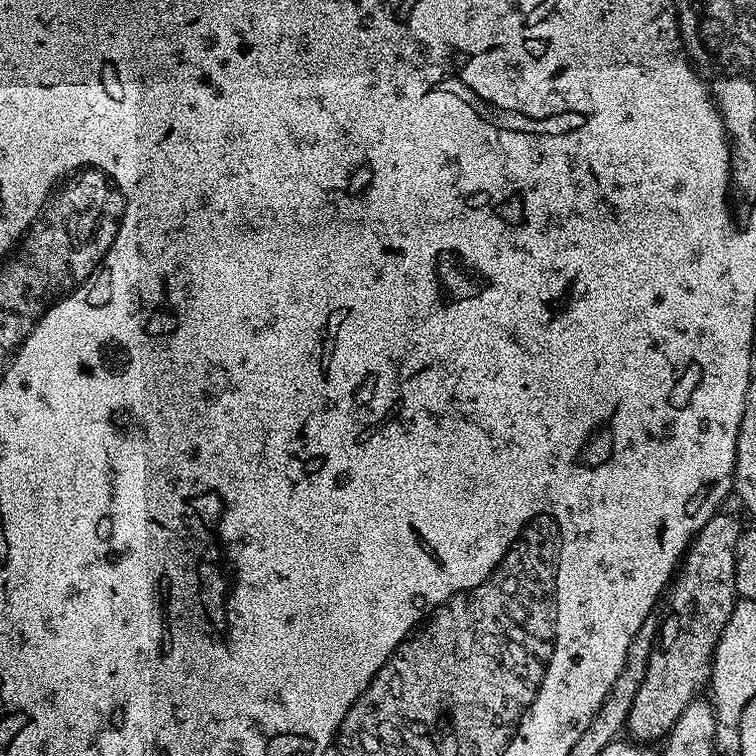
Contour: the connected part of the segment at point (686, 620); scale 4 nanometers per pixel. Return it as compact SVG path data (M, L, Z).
M713 514L688 545L682 563L666 592L668 613L665 614L664 621L659 621L658 635L655 637L646 666L646 678L642 678L642 686L638 686L638 694L634 694L634 706L630 706L626 732L633 741L658 742L667 737L682 710L686 710L686 706L697 697L699 692L696 691L711 681L712 655L716 653L716 643L719 642L722 630L738 599L734 586L734 562L741 531L742 524L734 517Z

